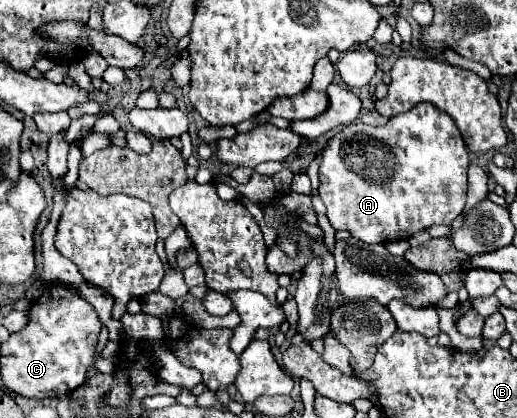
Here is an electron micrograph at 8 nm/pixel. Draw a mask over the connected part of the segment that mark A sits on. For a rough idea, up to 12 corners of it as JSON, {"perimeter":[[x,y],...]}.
{"perimeter":[[431,102],[339,128],[317,192],[363,242],[449,226],[471,158]]}

